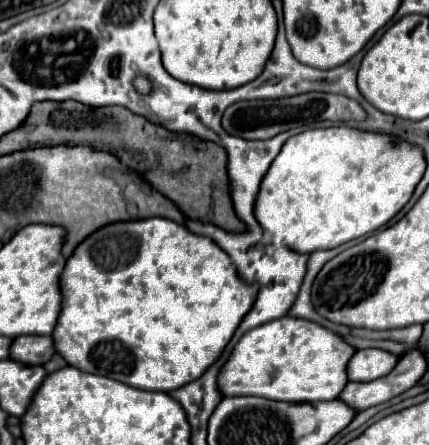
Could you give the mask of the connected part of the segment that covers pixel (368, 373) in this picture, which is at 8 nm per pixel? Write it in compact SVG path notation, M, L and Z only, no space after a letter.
M378 348L358 350L348 364L348 376L352 382L370 382L386 376L396 364L398 356L392 352Z

